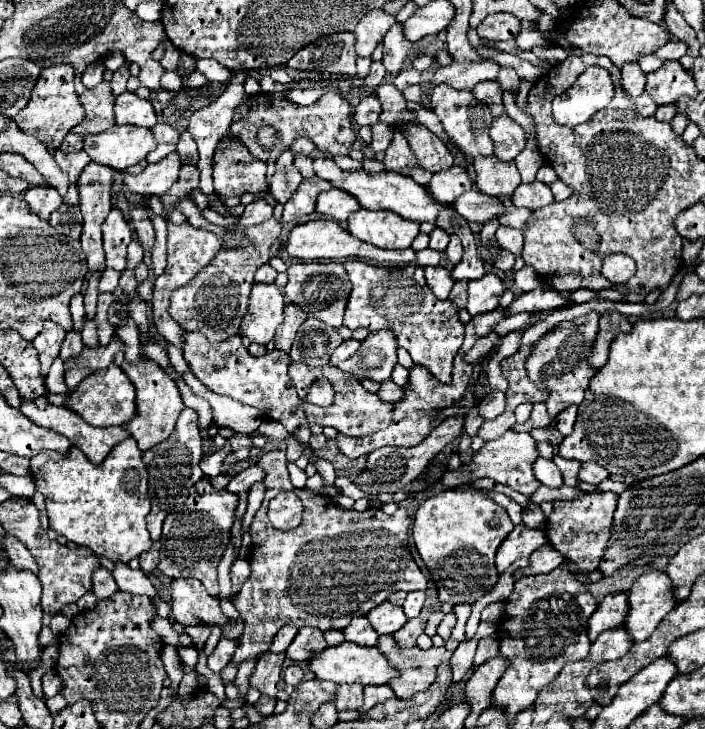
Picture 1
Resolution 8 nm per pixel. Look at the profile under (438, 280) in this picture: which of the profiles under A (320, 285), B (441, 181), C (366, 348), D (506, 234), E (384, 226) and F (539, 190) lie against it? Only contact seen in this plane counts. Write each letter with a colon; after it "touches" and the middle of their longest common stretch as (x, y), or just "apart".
A: apart
B: apart
C: apart
D: apart
E: apart
F: apart

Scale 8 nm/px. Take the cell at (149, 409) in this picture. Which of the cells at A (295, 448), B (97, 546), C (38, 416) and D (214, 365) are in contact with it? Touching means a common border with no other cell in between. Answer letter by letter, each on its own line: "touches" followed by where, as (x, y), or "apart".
A: apart
B: touches (136, 443)
C: touches (127, 430)
D: apart

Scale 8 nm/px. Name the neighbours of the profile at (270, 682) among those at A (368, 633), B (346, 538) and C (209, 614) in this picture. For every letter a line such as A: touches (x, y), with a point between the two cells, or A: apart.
A: apart
B: touches (262, 654)
C: apart

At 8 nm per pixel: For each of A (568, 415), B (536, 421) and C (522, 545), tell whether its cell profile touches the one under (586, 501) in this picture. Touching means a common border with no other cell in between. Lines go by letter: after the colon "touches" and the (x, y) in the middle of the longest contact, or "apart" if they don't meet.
A: apart
B: apart
C: touches (546, 534)

